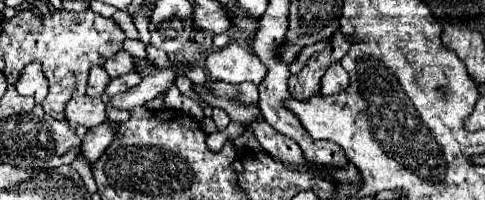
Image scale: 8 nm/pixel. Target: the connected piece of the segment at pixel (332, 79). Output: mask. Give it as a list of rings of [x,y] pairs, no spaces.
[[[341,63],[329,65],[327,73],[321,77],[321,93],[323,95],[333,95],[339,93],[343,89],[347,89],[349,85],[349,75],[347,71],[341,67]]]

